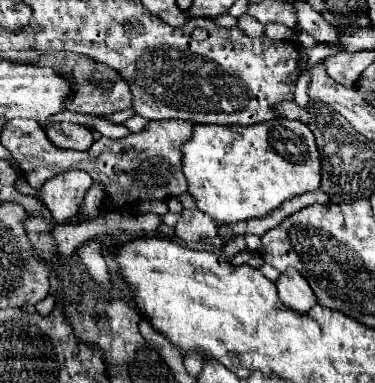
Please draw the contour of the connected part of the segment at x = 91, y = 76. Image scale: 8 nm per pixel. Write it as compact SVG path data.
M46 53L44 57L40 57L36 61L36 65L56 65L56 69L60 69L66 77L72 77L72 81L76 81L76 97L72 97L68 109L76 111L76 113L88 113L88 115L110 115L116 111L124 111L132 107L132 93L128 83L122 79L122 75L118 71L114 71L112 67L92 61L84 55L76 55L76 53Z

